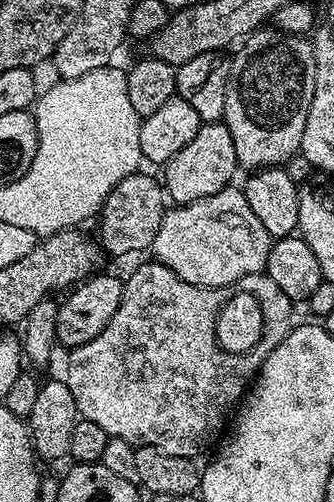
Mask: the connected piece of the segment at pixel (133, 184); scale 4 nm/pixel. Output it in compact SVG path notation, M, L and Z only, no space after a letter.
M137 170L131 176L122 178L122 182L118 182L118 186L114 186L114 190L105 198L104 206L98 213L98 243L107 255L108 252L112 256L147 253L158 234L158 226L162 226L166 211L166 193L157 177L155 180L154 177L143 176L142 173L143 171Z

